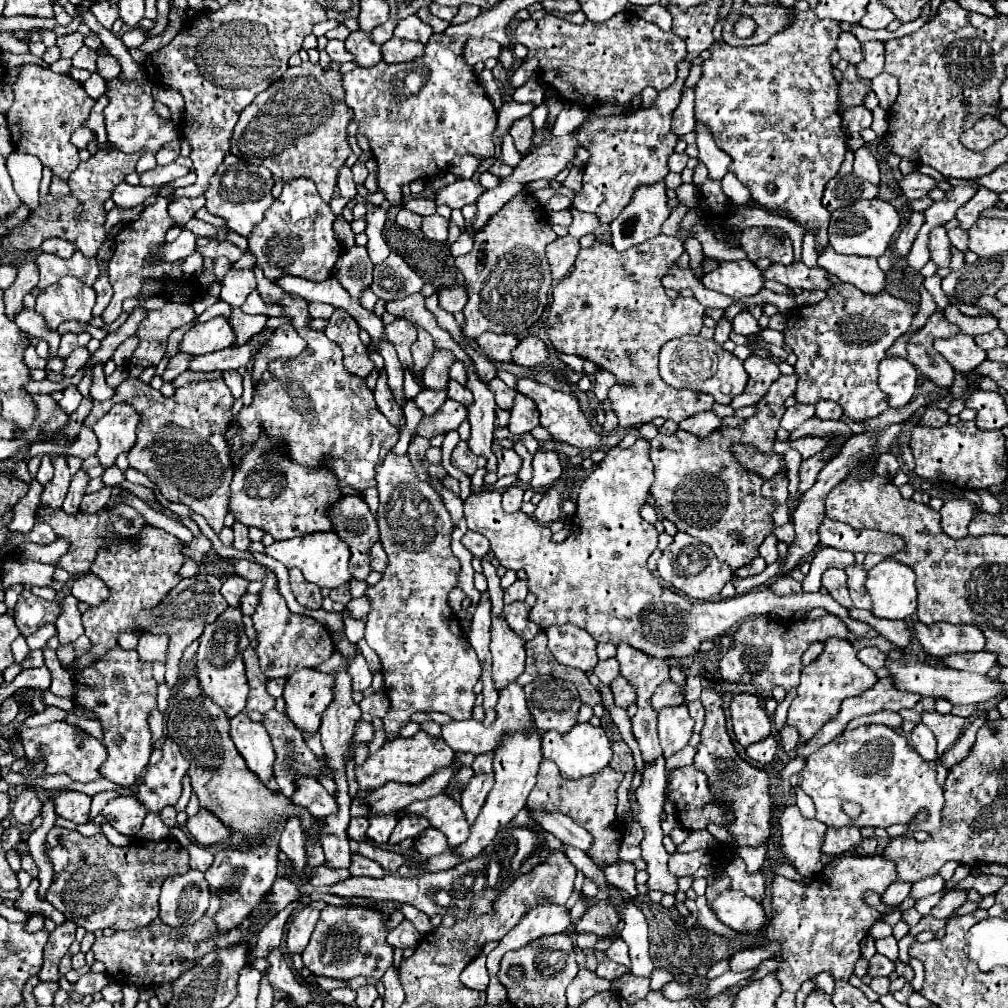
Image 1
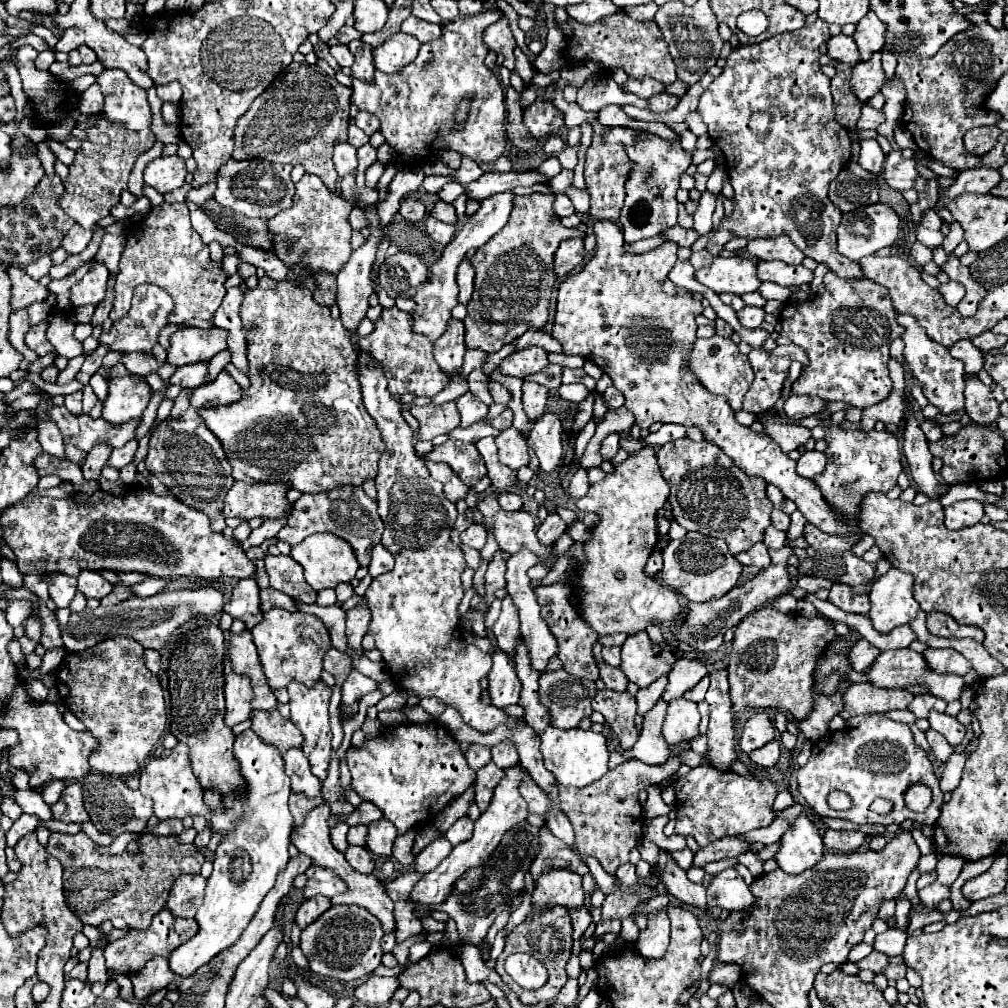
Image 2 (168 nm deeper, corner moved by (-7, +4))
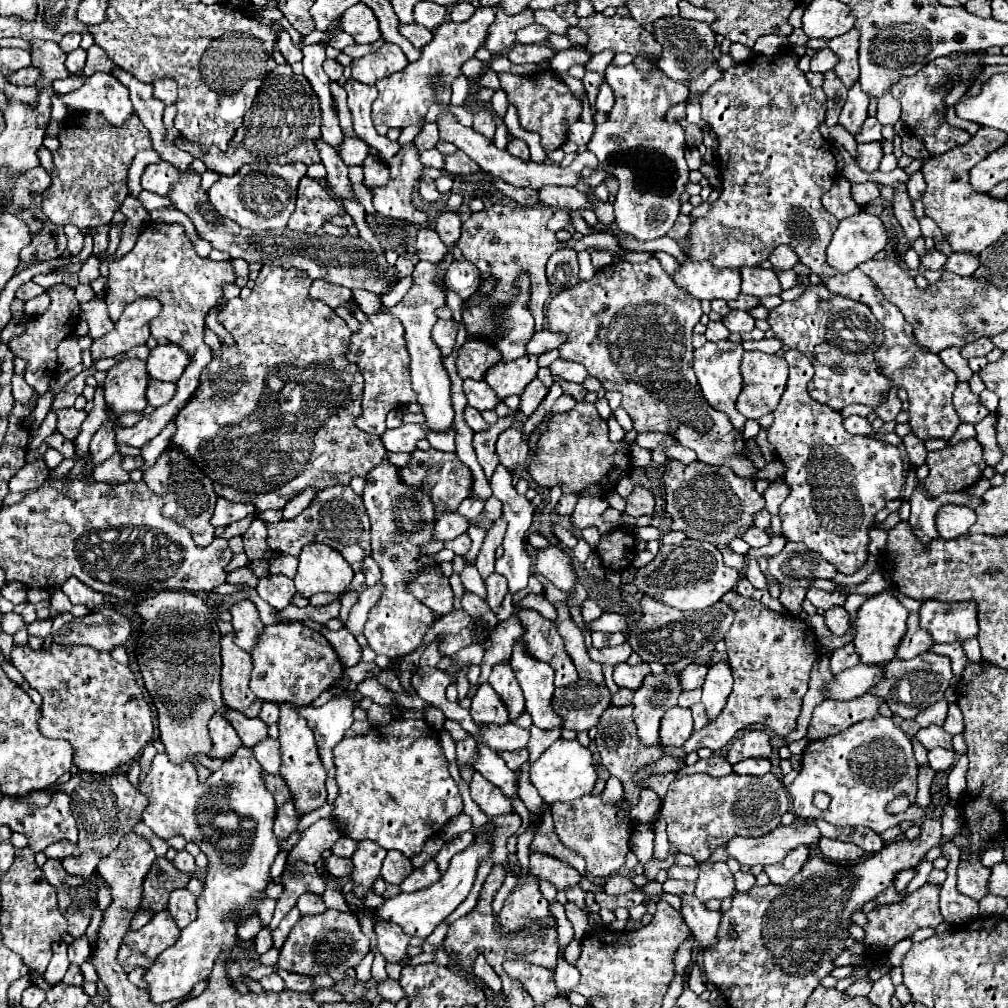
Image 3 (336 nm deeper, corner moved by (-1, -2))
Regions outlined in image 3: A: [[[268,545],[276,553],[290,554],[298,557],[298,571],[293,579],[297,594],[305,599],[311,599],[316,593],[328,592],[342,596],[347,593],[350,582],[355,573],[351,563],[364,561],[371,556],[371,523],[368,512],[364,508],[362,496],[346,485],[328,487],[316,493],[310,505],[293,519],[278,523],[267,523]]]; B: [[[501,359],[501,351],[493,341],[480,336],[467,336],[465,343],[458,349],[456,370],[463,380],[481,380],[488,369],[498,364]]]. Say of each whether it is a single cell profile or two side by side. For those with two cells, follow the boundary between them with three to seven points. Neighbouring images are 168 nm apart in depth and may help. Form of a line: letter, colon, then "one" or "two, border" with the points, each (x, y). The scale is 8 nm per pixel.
A: two, border (298, 557), (299, 552), (308, 543), (316, 541), (331, 546), (350, 563)
B: one

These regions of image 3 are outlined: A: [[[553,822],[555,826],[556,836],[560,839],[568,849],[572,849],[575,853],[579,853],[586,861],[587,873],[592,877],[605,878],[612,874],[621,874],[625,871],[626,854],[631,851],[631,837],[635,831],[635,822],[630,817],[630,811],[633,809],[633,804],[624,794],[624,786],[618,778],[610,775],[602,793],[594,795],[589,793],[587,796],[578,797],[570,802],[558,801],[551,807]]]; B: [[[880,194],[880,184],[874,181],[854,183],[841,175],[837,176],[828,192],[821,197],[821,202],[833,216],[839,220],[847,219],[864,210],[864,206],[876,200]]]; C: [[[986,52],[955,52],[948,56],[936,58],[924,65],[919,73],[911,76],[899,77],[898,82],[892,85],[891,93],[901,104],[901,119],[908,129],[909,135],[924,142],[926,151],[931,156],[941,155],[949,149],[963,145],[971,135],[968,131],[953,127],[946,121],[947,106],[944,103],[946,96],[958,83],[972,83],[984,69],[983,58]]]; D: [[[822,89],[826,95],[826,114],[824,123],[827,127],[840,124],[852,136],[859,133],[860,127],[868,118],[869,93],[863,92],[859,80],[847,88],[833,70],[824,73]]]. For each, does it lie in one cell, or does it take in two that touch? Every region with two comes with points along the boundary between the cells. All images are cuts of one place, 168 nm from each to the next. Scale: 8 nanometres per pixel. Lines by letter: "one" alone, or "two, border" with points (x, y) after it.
A: two, border (602, 793), (601, 798), (605, 802), (608, 800), (618, 800), (624, 796)
B: two, border (853, 184), (851, 186), (851, 197), (863, 207)
C: one
D: two, border (848, 88), (846, 98), (837, 118), (839, 123)

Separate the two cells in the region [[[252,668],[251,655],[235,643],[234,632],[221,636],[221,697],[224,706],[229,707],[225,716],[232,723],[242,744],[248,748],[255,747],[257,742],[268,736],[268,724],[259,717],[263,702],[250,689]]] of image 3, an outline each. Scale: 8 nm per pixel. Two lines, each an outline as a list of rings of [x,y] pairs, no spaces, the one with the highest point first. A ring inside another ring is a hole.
[[[235,634],[221,636],[221,697],[224,706],[246,717],[258,717],[263,702],[250,689],[253,663],[249,652],[235,643]]]
[[[229,710],[225,713],[226,719],[232,723],[237,736],[241,742],[248,748],[253,748],[260,740],[268,736],[268,724],[262,721],[260,717],[246,717],[236,710]]]

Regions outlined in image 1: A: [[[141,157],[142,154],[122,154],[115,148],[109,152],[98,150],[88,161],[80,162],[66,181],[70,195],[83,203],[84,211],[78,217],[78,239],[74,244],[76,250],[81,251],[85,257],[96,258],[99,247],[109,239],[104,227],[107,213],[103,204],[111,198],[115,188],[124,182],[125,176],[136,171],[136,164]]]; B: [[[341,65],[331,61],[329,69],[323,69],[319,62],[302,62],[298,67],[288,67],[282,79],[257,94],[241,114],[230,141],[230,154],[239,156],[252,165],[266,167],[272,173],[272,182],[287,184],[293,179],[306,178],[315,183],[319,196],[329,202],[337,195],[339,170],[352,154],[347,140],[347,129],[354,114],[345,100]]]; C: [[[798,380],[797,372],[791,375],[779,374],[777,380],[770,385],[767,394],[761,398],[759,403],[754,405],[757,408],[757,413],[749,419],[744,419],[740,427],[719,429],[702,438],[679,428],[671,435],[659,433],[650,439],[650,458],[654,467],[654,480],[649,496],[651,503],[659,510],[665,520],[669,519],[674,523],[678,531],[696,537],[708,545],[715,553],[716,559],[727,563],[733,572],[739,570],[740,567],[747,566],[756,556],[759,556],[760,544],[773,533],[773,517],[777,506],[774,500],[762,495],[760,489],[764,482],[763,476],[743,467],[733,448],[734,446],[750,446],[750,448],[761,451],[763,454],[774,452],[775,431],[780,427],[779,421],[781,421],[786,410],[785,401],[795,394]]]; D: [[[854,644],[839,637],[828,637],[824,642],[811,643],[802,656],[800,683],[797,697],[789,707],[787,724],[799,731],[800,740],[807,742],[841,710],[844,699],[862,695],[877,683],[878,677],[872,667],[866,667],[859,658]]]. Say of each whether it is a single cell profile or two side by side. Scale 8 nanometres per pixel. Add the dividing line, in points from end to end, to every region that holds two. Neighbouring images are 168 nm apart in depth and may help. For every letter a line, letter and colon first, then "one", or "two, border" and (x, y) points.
A: one
B: one
C: one
D: two, border (822, 642), (821, 652), (802, 668)

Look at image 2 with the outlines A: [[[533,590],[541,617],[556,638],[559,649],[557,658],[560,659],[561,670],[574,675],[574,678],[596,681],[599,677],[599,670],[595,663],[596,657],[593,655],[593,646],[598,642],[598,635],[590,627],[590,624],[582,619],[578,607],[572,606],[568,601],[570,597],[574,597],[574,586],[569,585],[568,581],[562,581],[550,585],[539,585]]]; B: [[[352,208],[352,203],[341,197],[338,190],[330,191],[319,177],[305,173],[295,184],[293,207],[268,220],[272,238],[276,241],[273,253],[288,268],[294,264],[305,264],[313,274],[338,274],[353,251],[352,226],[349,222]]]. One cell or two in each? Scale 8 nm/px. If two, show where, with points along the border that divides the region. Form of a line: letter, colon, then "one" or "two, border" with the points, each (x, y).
A: one
B: one

